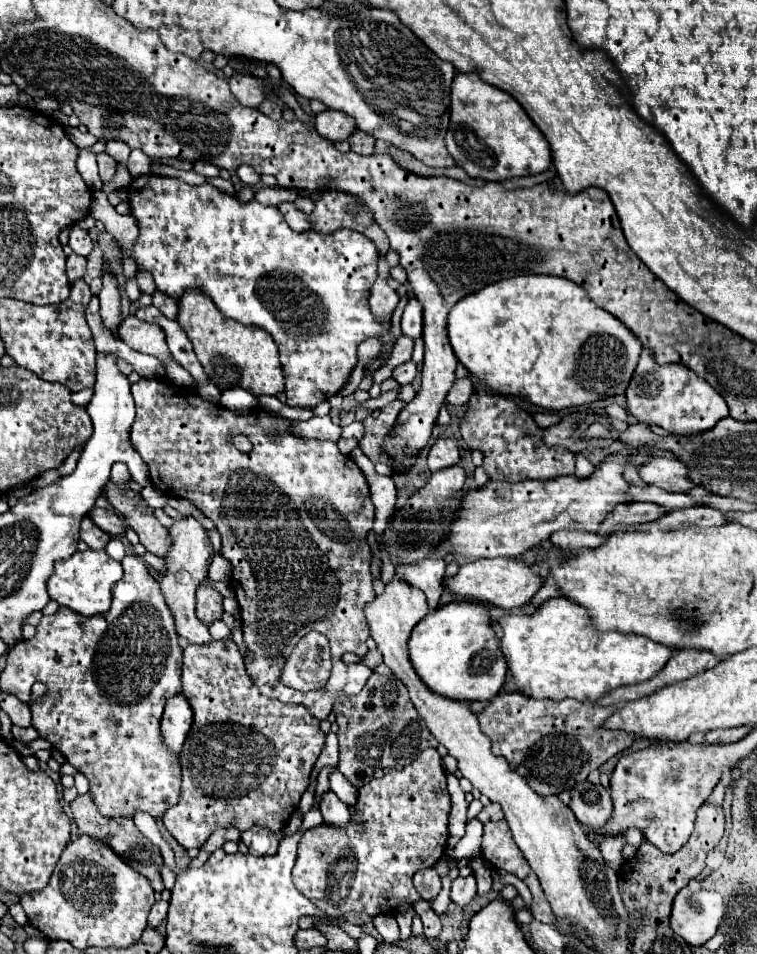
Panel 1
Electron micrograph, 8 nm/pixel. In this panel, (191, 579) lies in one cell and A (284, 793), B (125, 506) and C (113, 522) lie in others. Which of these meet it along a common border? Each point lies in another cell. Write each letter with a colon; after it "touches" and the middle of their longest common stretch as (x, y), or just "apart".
A: touches (199, 643)
B: touches (170, 542)
C: apart

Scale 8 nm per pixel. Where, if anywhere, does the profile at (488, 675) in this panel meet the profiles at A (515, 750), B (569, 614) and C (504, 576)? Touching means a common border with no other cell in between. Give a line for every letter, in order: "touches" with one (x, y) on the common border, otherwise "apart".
A: touches (494, 696)
B: touches (502, 657)
C: touches (472, 601)

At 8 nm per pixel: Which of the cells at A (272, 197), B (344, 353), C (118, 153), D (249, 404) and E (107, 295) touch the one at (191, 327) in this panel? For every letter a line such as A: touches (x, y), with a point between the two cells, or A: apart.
A: apart
B: touches (242, 324)
C: apart
D: touches (242, 389)
E: apart

